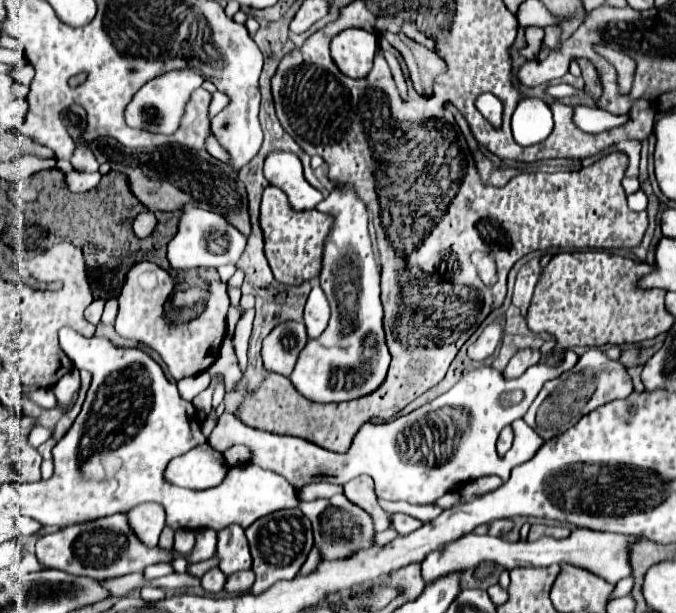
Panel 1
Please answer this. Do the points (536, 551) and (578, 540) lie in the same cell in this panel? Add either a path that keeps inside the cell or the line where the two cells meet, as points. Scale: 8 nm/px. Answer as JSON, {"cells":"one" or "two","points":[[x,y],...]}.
{"cells":"one","points":[[557,547]]}

